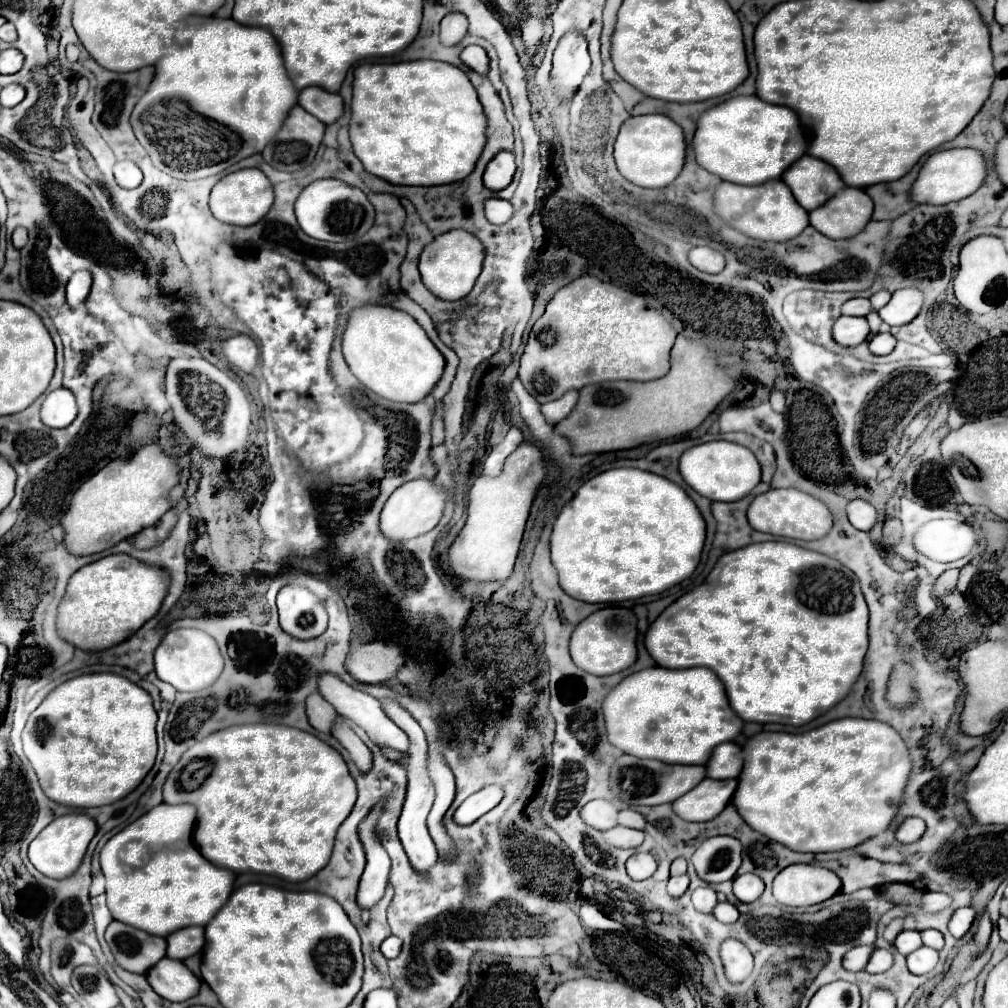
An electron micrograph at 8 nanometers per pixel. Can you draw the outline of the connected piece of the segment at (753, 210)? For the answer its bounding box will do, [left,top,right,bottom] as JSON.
[715,180,809,242]

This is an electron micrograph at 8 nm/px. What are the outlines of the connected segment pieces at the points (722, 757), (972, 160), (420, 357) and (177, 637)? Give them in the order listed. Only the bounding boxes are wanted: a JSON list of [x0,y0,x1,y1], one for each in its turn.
[[707,742,743,780],[911,148,987,204],[343,306,445,404],[155,628,223,692]]

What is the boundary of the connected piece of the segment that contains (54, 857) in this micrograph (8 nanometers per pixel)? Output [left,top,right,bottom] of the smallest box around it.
[29,814,97,878]

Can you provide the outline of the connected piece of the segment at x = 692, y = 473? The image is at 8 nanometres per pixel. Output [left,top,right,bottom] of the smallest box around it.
[679,440,761,502]

